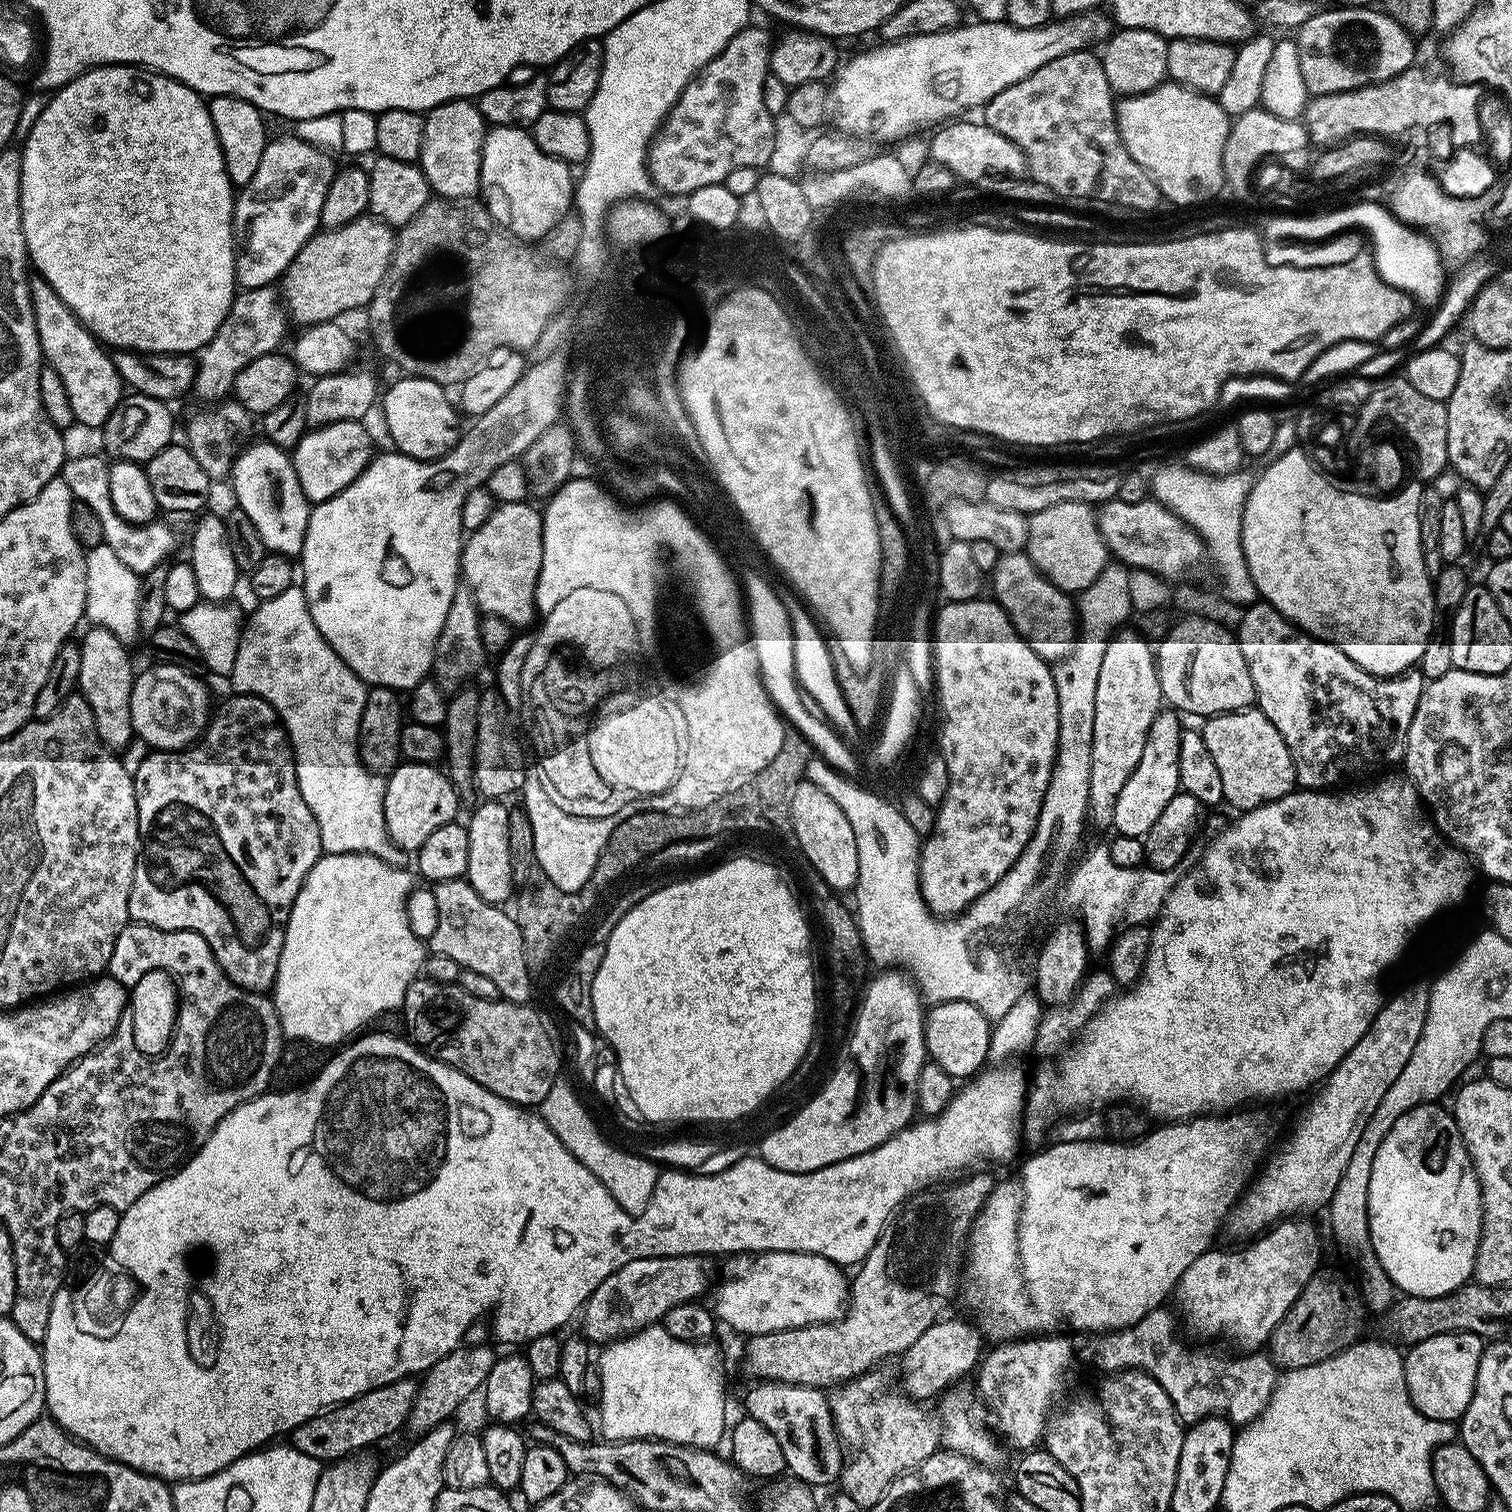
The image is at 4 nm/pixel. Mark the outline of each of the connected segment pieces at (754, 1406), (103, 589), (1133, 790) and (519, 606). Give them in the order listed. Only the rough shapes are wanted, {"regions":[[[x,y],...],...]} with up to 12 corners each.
{"regions":[[[760,1380],[744,1396],[811,1486],[839,1481],[842,1441],[819,1388]],[[106,543],[86,552],[89,625],[138,636],[140,576]],[[1162,710],[1111,823],[1144,837],[1180,791],[1181,717]],[[500,504],[463,541],[477,608],[508,624],[538,616],[544,517]]]}

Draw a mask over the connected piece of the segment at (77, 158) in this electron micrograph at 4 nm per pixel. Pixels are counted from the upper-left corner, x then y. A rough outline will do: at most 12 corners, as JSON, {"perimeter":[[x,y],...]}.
{"perimeter":[[101,64],[20,152],[31,267],[112,350],[238,295],[205,97]]}

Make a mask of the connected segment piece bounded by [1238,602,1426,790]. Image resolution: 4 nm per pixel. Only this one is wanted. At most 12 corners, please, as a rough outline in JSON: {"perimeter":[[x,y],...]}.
{"perimeter":[[1267,602],[1238,639],[1301,789],[1403,761],[1426,683]]}

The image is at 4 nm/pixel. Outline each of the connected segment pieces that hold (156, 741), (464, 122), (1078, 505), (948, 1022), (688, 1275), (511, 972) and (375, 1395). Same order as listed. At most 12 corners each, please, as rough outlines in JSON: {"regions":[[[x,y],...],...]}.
{"regions":[[[159,662],[132,681],[133,733],[157,751],[210,719],[199,675]],[[471,99],[424,116],[418,161],[437,197],[482,188],[486,121]],[[1063,500],[1027,517],[1026,554],[1082,594],[1110,563],[1097,513]],[[951,1000],[924,1017],[931,1063],[975,1077],[993,1025],[978,1006]],[[647,1256],[620,1267],[582,1309],[600,1346],[701,1299],[701,1256]],[[441,880],[431,951],[529,1003],[534,976],[503,907]],[[395,1380],[319,1412],[290,1444],[342,1461],[405,1427],[417,1387]]]}

